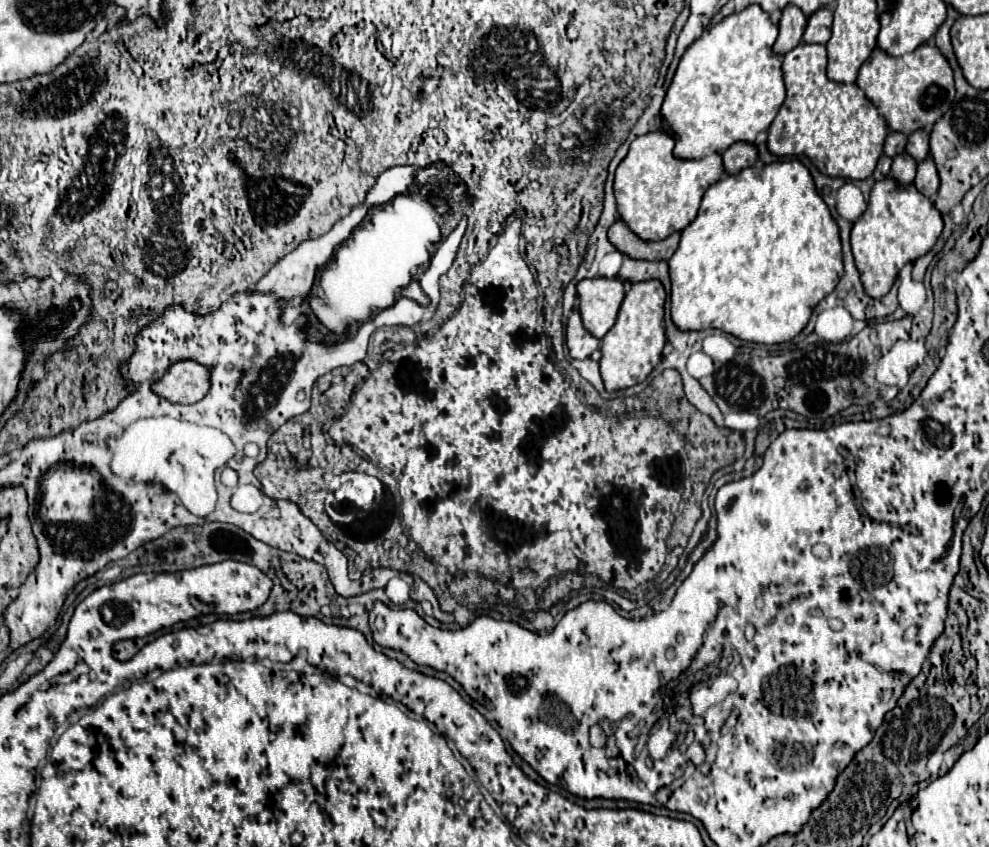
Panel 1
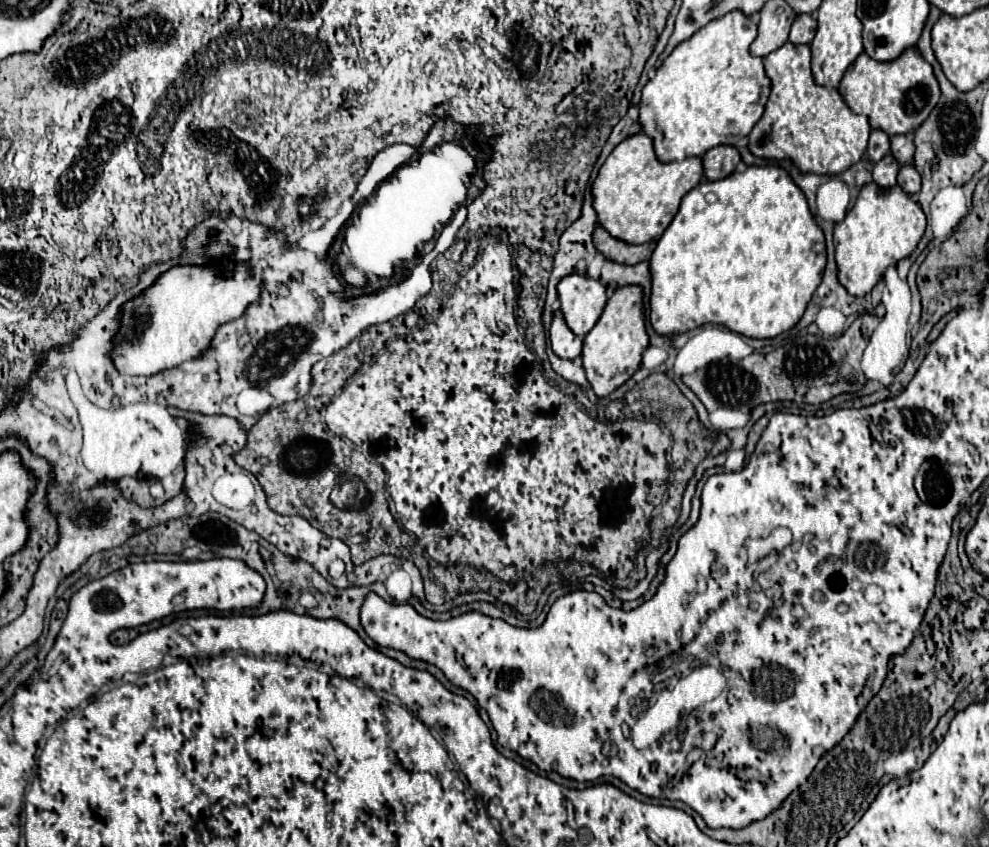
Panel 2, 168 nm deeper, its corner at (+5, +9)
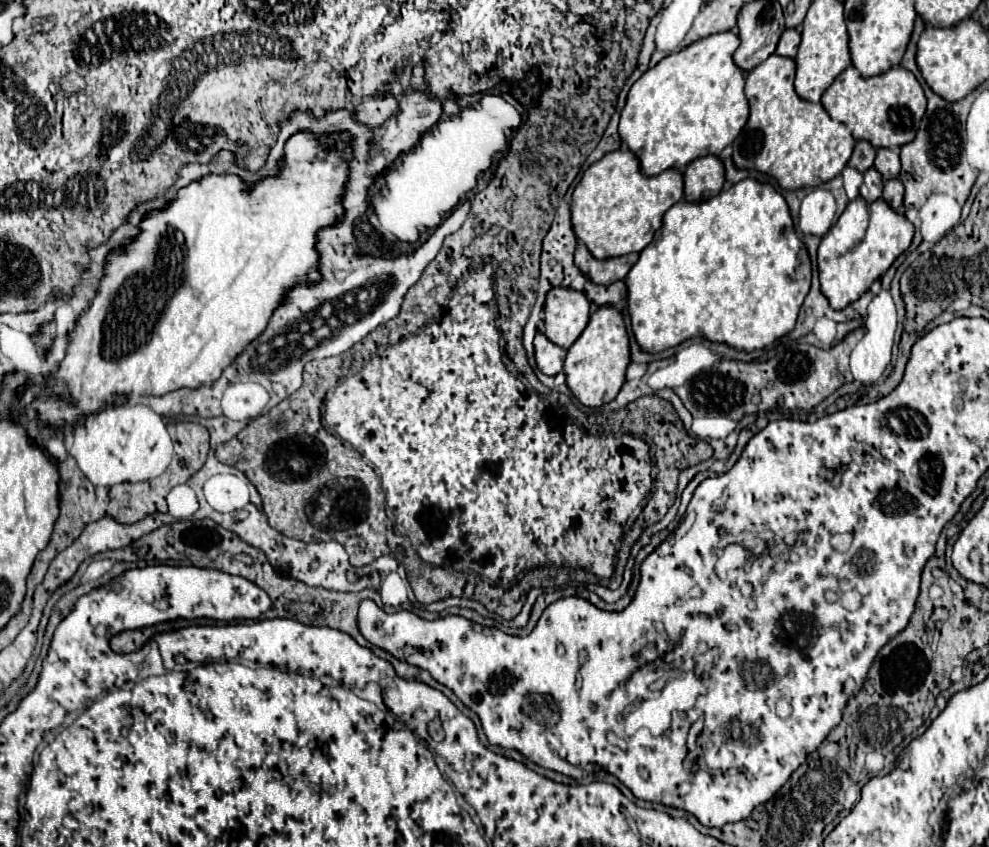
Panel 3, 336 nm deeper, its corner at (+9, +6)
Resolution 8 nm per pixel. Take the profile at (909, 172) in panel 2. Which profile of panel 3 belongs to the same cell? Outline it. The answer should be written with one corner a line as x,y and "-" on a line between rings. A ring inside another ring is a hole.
895,178
891,182
885,182
883,186
883,196
881,196
893,210
903,206
903,184

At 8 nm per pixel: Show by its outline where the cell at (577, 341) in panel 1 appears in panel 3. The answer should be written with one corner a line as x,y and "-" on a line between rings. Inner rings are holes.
543,328
537,330
533,346
535,346
537,368
547,376
557,376
563,370
563,354
567,354
567,350
561,346
555,346
553,342
547,342

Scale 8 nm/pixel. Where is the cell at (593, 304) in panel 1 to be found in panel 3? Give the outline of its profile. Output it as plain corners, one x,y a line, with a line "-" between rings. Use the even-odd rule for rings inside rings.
571,288
551,290
543,308
545,336
553,344
569,348
589,322
589,306
591,302
583,298
583,292
575,292

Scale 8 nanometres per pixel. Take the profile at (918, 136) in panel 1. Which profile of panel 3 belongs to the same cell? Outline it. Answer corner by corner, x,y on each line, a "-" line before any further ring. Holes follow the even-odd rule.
879,148
875,156
873,168
883,176
883,180
893,180
899,176
901,162
899,162
899,152
889,150
889,148

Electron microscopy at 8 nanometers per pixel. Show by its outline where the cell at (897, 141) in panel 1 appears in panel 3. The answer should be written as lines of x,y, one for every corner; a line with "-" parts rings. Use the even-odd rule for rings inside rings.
861,140
861,142
855,144
855,150
853,150
853,154
851,154
847,164
863,174
873,166
873,160
875,160
875,148
869,142

